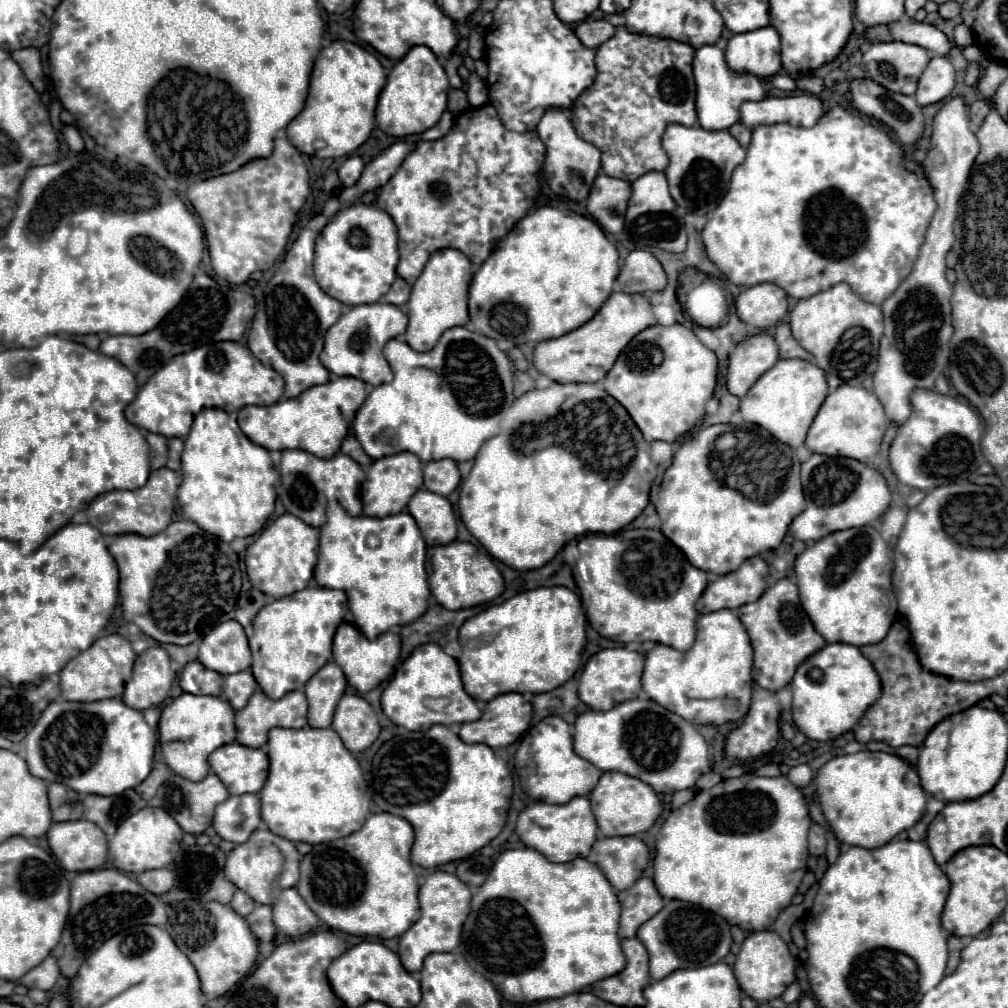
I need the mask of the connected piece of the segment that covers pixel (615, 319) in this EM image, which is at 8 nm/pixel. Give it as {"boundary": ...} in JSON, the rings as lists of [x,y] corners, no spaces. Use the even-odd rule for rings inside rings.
{"boundary":[[[613,293],[609,299],[601,305],[597,315],[589,319],[589,323],[583,323],[581,327],[565,333],[557,339],[547,339],[537,343],[533,351],[533,365],[539,373],[547,375],[549,379],[557,383],[595,383],[607,375],[607,371],[613,367],[617,355],[625,349],[625,345],[637,335],[637,331],[643,331],[645,327],[655,325],[655,315],[651,303],[645,299],[645,295],[625,295],[625,293]]]}

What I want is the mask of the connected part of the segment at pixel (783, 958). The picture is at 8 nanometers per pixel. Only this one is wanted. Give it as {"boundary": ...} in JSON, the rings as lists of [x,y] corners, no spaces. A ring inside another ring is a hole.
{"boundary":[[[771,929],[749,933],[737,953],[737,961],[733,965],[737,983],[741,989],[753,997],[755,1001],[771,1001],[779,997],[793,981],[795,981],[795,959],[789,953],[787,943]]]}

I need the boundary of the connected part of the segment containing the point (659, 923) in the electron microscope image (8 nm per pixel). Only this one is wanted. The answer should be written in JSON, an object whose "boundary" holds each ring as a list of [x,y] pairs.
{"boundary":[[[669,901],[655,917],[643,923],[637,931],[637,939],[649,951],[649,975],[659,981],[677,969],[703,967],[721,961],[731,947],[729,925],[717,913],[701,909],[685,901]]]}

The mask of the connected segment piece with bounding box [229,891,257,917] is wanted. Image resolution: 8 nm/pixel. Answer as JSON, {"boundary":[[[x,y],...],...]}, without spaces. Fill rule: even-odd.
{"boundary":[[[235,891],[235,895],[233,895],[233,899],[231,899],[231,903],[229,903],[239,915],[249,915],[253,909],[255,909],[255,901],[253,899],[249,899],[249,895],[245,895],[243,891]]]}

